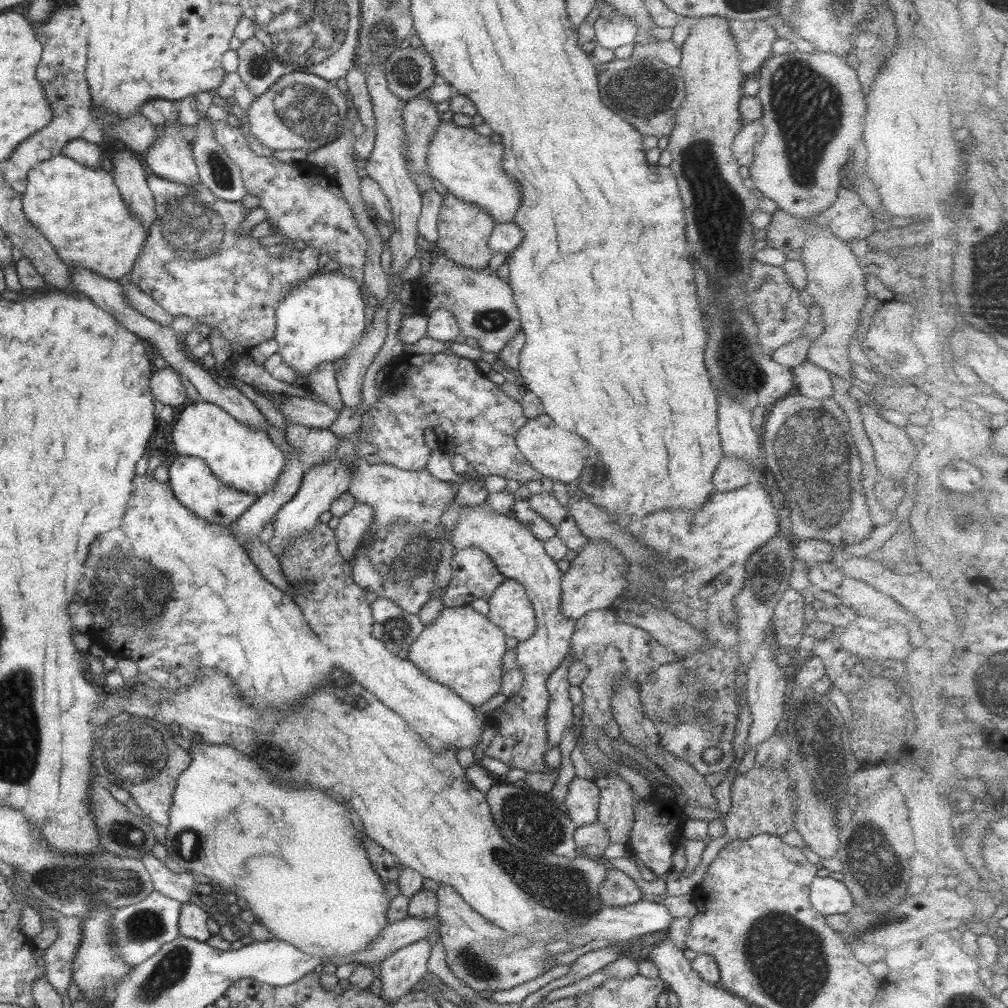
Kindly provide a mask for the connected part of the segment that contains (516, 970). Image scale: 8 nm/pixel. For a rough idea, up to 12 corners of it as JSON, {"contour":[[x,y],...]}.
{"contour":[[452,886],[437,890],[451,972],[478,993],[543,976],[554,954],[539,942],[493,954],[507,932]]}

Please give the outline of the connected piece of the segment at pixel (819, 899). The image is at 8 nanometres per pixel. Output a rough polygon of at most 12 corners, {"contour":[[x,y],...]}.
{"contour":[[815,877],[810,902],[820,914],[844,914],[854,901],[832,877]]}

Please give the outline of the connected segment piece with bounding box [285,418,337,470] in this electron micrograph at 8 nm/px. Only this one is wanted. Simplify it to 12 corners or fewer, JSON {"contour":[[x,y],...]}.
{"contour":[[286,418],[289,446],[305,470],[332,457],[337,436],[329,429]]}

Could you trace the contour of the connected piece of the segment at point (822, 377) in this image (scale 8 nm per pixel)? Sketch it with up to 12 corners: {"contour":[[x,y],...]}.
{"contour":[[808,360],[793,369],[799,394],[832,398],[830,373]]}

